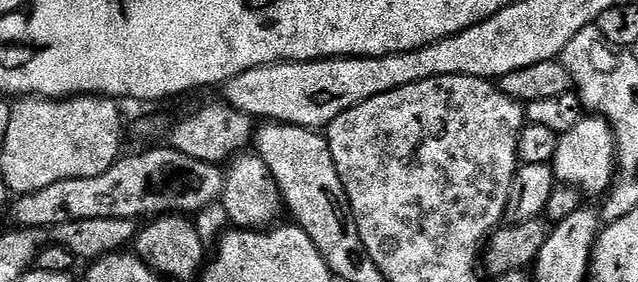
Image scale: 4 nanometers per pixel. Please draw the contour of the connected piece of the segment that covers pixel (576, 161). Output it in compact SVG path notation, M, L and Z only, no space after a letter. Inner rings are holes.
M586 115L578 123L578 127L570 127L570 131L560 134L558 151L554 155L551 166L559 184L573 185L589 198L596 196L599 198L607 194L618 172L616 136L612 124L604 117Z

